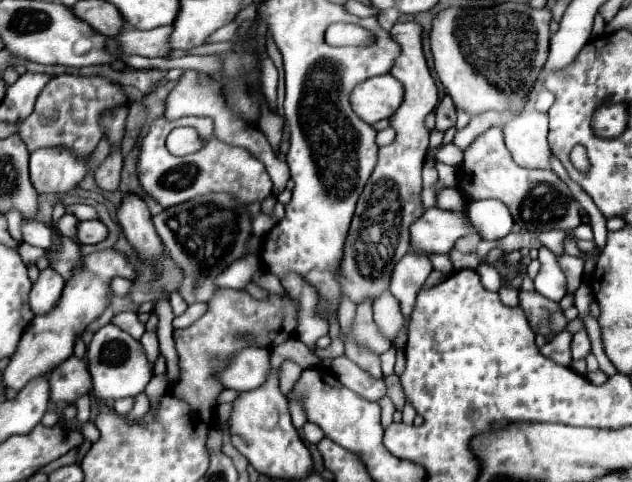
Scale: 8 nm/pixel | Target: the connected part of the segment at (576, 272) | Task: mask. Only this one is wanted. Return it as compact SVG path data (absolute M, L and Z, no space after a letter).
M560 255L558 263L562 267L562 271L568 277L568 293L576 293L576 289L582 283L582 265L584 261L580 257L570 257L570 255Z

